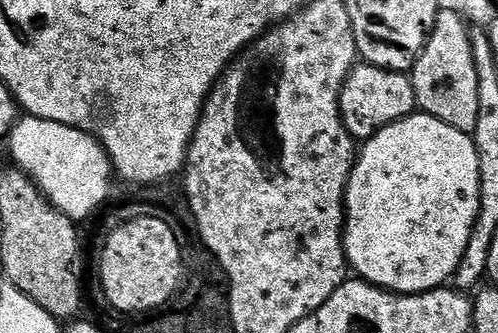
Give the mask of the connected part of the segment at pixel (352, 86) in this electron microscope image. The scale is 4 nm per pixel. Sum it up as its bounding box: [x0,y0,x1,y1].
[341,64,417,140]

